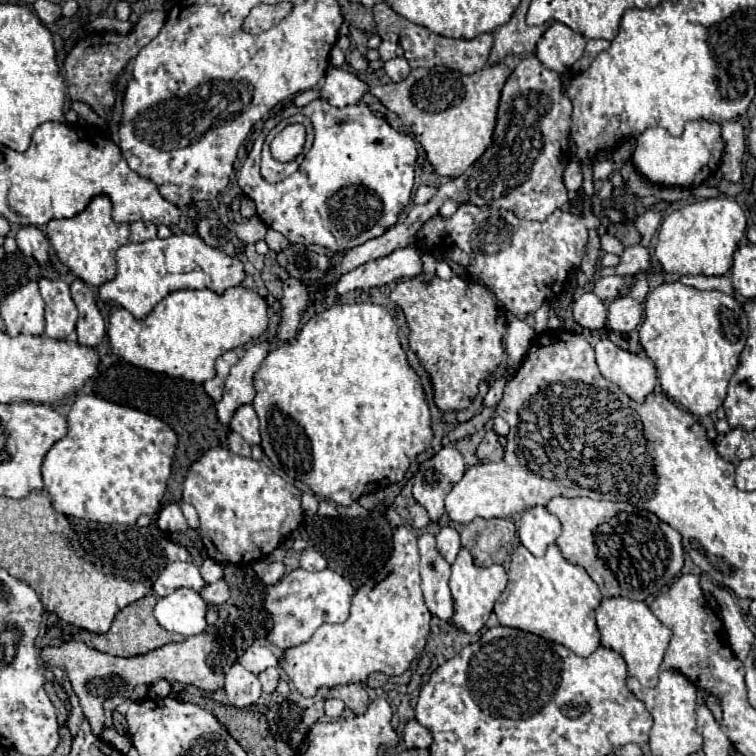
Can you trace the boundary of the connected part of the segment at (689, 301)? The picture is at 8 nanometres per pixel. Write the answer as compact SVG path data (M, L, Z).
M662 283L646 297L640 345L656 363L662 391L692 415L712 415L722 405L746 339L746 313L724 291L698 291L682 283Z

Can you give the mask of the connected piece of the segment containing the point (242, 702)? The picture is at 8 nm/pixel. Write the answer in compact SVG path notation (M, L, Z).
M236 663L226 673L224 691L226 691L228 703L232 703L234 707L250 707L260 699L262 685L260 685L260 679L254 673L250 673L240 663Z

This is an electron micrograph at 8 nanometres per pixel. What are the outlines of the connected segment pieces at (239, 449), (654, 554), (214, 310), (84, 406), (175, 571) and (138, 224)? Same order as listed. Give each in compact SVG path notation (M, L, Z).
M230 431L230 435L228 435L228 445L230 445L230 451L232 451L232 453L250 457L250 443L248 443L240 433Z
M554 497L546 509L554 513L564 527L556 539L560 551L570 563L586 569L604 597L626 597L650 605L672 585L674 577L684 567L680 533L650 511L638 509L630 503L582 497Z
M244 287L228 289L224 295L216 295L208 289L186 289L166 295L144 319L132 317L124 307L114 307L110 313L108 339L112 353L126 363L154 373L168 373L170 377L204 383L214 377L214 361L222 353L256 339L264 333L266 325L268 315L264 299Z
M82 395L68 413L68 435L58 441L44 459L44 487L54 501L54 509L68 517L96 523L134 525L140 515L154 517L166 493L166 481L172 473L172 459L178 445L176 433L162 419L138 409L116 405L98 395Z
M176 561L176 563L170 563L160 573L160 577L154 583L154 593L164 597L164 595L170 595L170 593L174 593L176 589L182 589L182 587L190 587L190 589L200 593L204 589L204 585L206 583L204 583L196 565Z
M134 221L130 229L132 229L132 235L130 235L132 243L142 243L142 241L156 237L156 225L148 221Z

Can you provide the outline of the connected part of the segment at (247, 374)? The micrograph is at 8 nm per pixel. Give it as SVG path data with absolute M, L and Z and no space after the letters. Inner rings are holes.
M272 339L264 341L264 343L254 343L246 349L246 355L232 367L226 385L224 385L224 397L222 401L216 405L218 411L218 419L228 425L230 421L230 413L234 413L234 409L238 409L238 405L246 405L252 403L254 399L254 375L260 369L260 363L266 359L268 351L270 351L270 343Z

